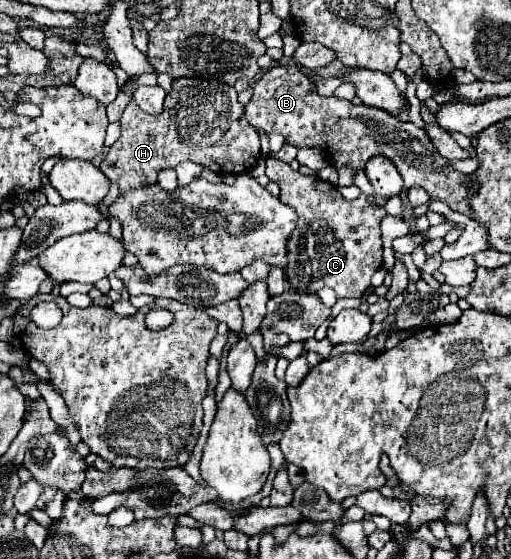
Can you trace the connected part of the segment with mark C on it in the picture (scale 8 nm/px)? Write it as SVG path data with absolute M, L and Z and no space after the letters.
M266 158L266 176L280 186L280 202L288 204L298 214L298 226L288 240L288 280L294 288L308 288L310 292L328 286L338 298L362 298L370 286L370 278L382 268L382 238L380 222L386 216L382 206L360 194L348 202L336 186L316 178L294 172L290 164Z

